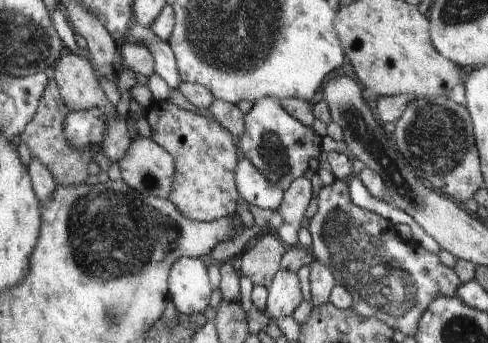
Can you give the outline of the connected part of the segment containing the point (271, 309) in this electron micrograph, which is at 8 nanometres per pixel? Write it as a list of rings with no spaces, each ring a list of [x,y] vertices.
[[[279,270],[273,276],[267,291],[265,311],[272,321],[292,316],[303,301],[297,275],[287,270]]]

